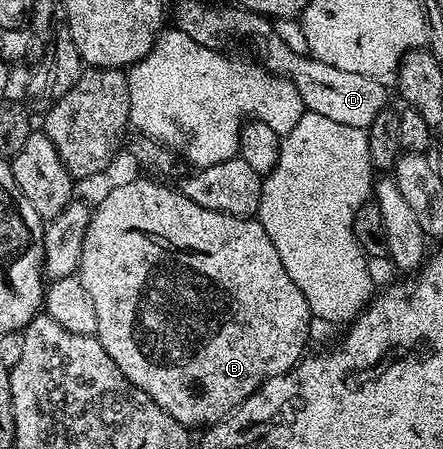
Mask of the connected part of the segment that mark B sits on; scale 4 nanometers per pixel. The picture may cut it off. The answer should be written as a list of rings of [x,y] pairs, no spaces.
[[[155,178],[152,179],[132,179],[129,183],[120,183],[97,207],[94,207],[88,220],[84,248],[82,249],[82,257],[80,258],[80,266],[78,268],[78,277],[82,281],[82,285],[86,285],[86,291],[90,293],[90,297],[94,301],[94,311],[98,313],[98,325],[96,326],[95,336],[100,340],[102,349],[106,349],[106,353],[110,353],[110,357],[114,357],[114,365],[118,365],[118,369],[122,369],[122,373],[126,378],[134,385],[138,385],[138,389],[142,389],[142,393],[146,393],[158,406],[166,409],[166,413],[170,413],[170,417],[174,417],[174,421],[178,421],[189,429],[195,429],[195,427],[207,429],[213,427],[216,423],[221,423],[237,407],[241,407],[265,381],[284,375],[300,362],[305,354],[304,346],[308,343],[308,334],[312,331],[314,316],[310,305],[306,301],[306,297],[302,297],[302,289],[298,289],[298,285],[294,285],[294,281],[290,281],[290,273],[286,273],[286,269],[282,265],[282,257],[278,257],[278,249],[274,249],[274,241],[270,241],[270,233],[266,233],[266,229],[261,225],[259,218],[249,217],[243,219],[242,217],[234,217],[214,209],[202,209],[202,205],[194,205],[194,201],[190,201],[190,197],[186,197],[175,186],[167,187],[164,184],[167,182],[157,181]]]

